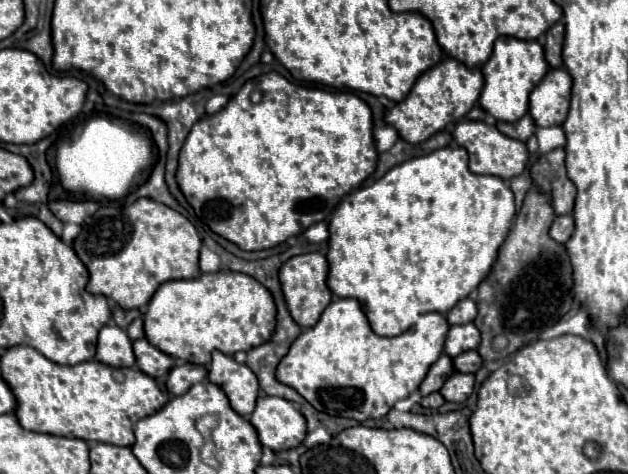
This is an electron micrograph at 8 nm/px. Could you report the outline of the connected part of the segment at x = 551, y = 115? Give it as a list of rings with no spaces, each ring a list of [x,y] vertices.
[[[549,70],[529,98],[529,114],[537,126],[559,126],[567,118],[571,100],[571,76],[563,70]]]

